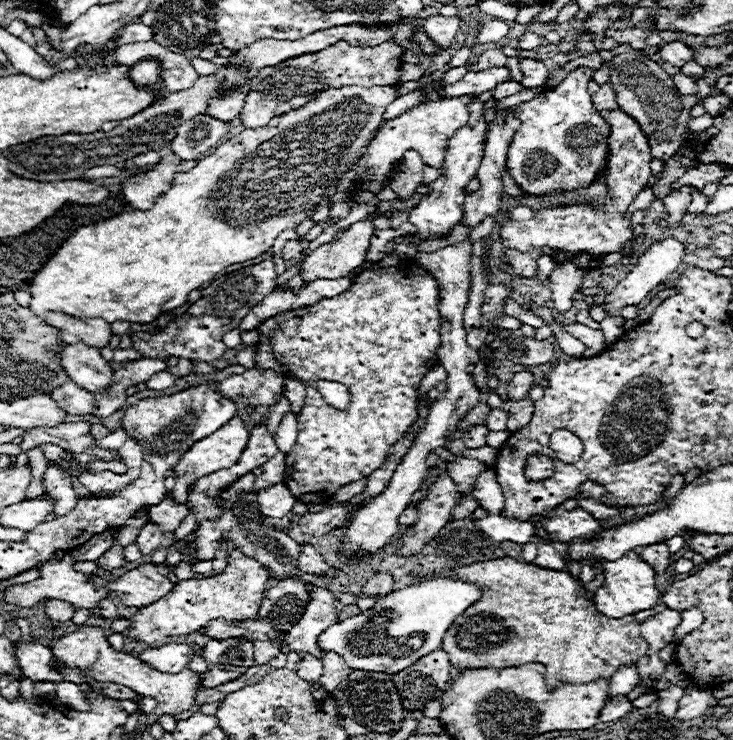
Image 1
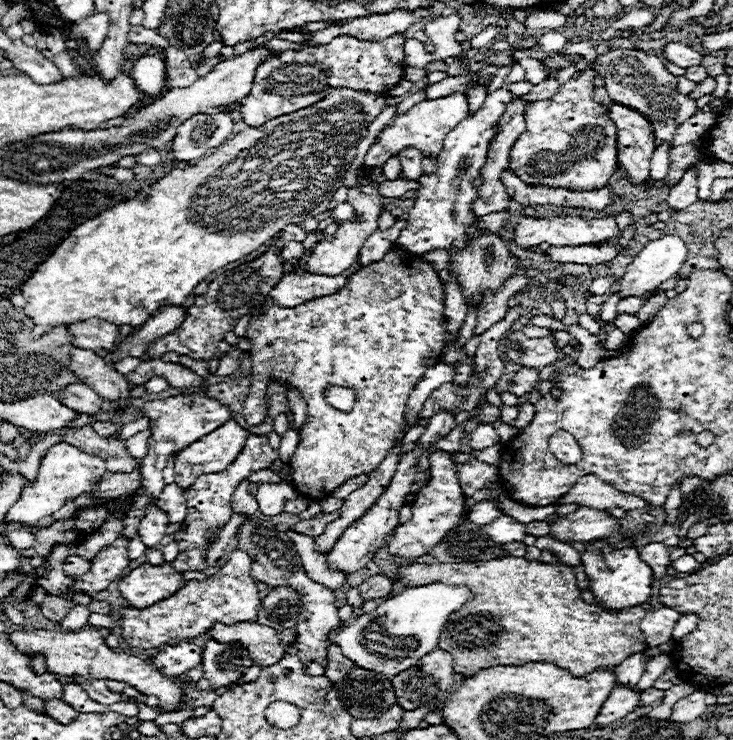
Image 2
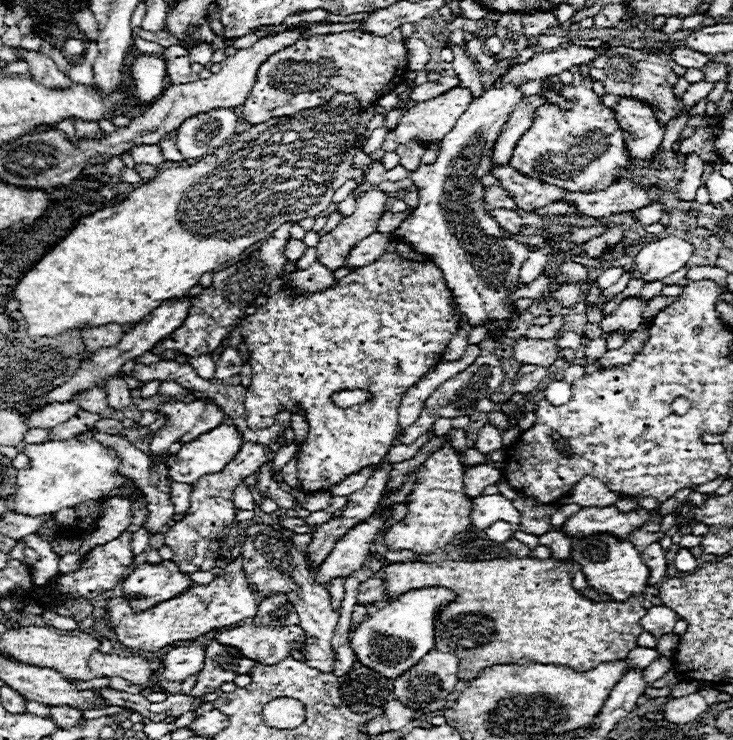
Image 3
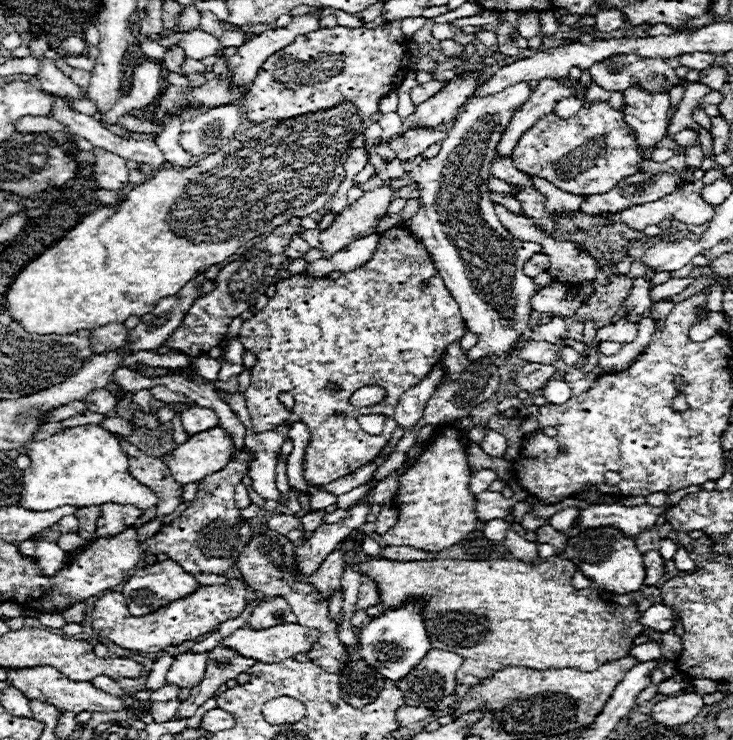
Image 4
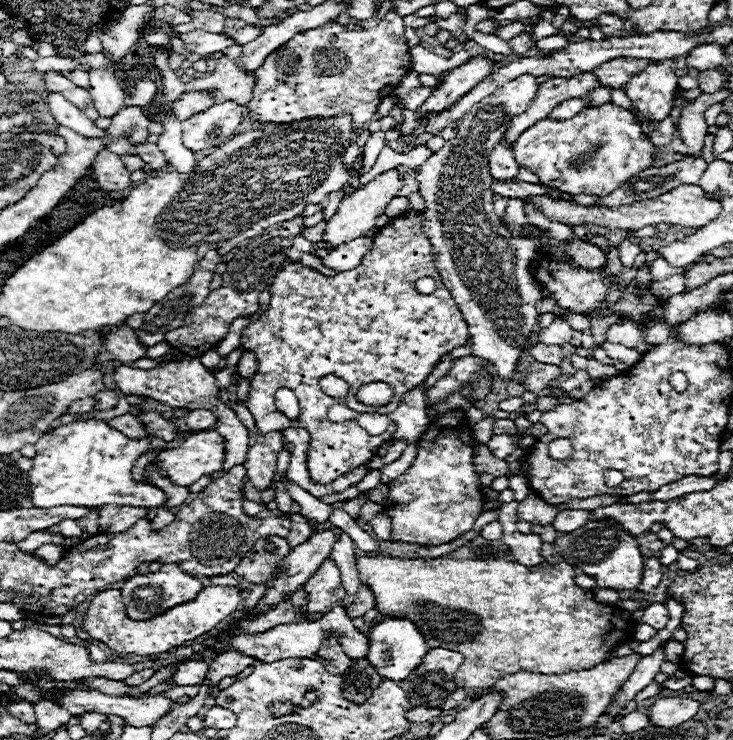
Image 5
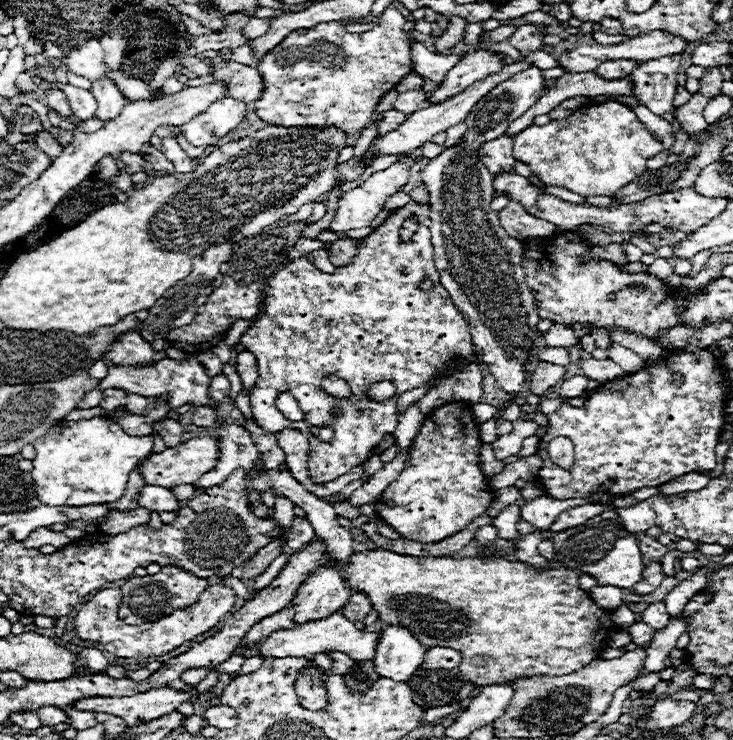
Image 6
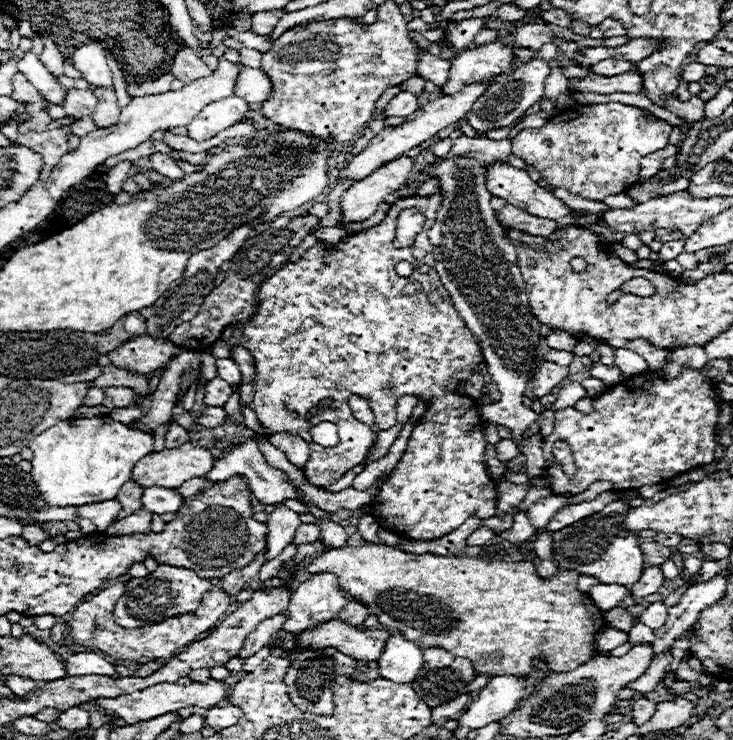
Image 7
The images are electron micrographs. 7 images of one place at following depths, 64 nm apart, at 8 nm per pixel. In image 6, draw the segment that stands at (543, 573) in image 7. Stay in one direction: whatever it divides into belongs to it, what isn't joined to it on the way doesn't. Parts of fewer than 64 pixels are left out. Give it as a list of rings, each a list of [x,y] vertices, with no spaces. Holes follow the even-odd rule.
[[[532,532],[516,542],[516,558],[524,564],[530,564],[538,570],[544,570],[548,566],[548,560],[538,554],[538,542],[542,540],[542,532]]]

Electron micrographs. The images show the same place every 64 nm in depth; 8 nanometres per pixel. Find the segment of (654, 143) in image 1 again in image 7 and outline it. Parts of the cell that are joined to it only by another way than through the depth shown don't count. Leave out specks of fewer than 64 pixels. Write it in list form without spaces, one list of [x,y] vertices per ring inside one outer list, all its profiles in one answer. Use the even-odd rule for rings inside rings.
[[[600,60],[598,64],[594,64],[594,68],[590,68],[594,74],[600,76],[618,76],[622,72],[628,72],[634,64],[624,62],[624,60]]]

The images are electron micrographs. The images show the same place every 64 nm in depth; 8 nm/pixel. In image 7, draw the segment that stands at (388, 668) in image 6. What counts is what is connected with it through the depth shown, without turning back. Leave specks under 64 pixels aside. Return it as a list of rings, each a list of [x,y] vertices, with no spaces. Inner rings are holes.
[[[394,632],[378,660],[378,670],[380,676],[386,676],[386,680],[394,680],[396,684],[412,684],[422,664],[422,650],[416,644],[406,642],[400,632]]]

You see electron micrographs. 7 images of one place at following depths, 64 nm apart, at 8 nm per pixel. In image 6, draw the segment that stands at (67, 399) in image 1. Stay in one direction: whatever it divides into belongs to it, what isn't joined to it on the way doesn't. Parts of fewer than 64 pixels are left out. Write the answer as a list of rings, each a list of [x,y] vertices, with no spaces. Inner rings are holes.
[[[108,388],[108,390],[104,390],[104,398],[102,398],[100,406],[106,410],[116,410],[120,406],[126,406],[126,396],[128,396],[128,392],[124,392],[124,390]]]

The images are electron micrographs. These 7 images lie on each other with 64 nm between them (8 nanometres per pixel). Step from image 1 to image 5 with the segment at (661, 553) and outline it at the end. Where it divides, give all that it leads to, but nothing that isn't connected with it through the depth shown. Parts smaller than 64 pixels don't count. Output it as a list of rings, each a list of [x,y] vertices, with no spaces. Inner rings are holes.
[[[648,558],[644,564],[646,564],[646,568],[644,568],[642,584],[638,584],[636,590],[640,590],[640,592],[650,592],[654,586],[660,584],[662,574],[664,574],[664,566],[660,564],[658,558]]]

